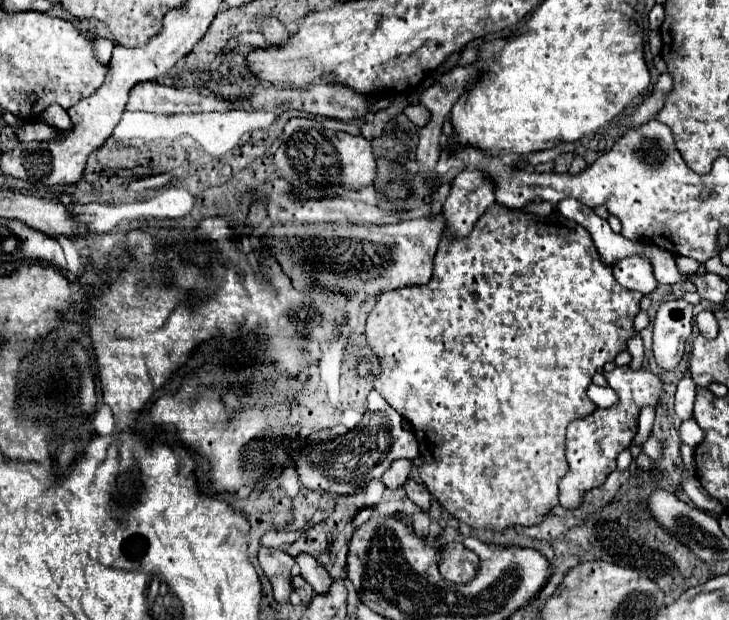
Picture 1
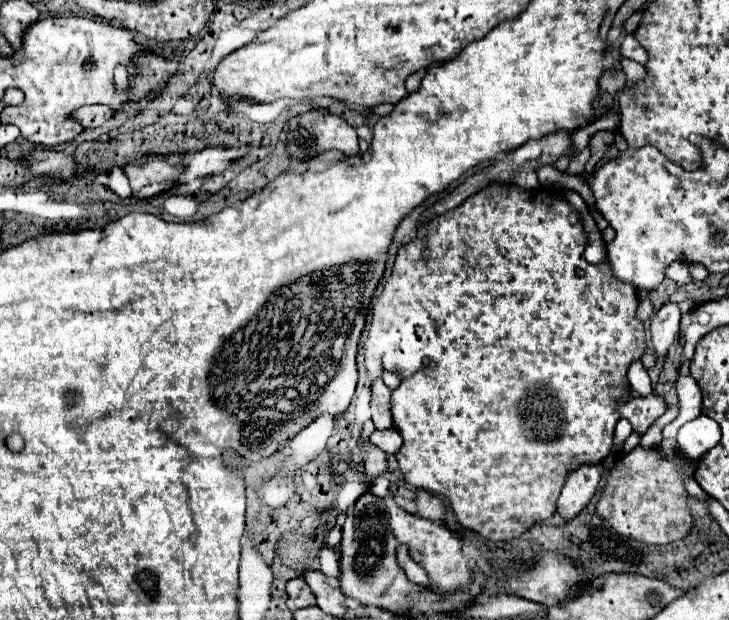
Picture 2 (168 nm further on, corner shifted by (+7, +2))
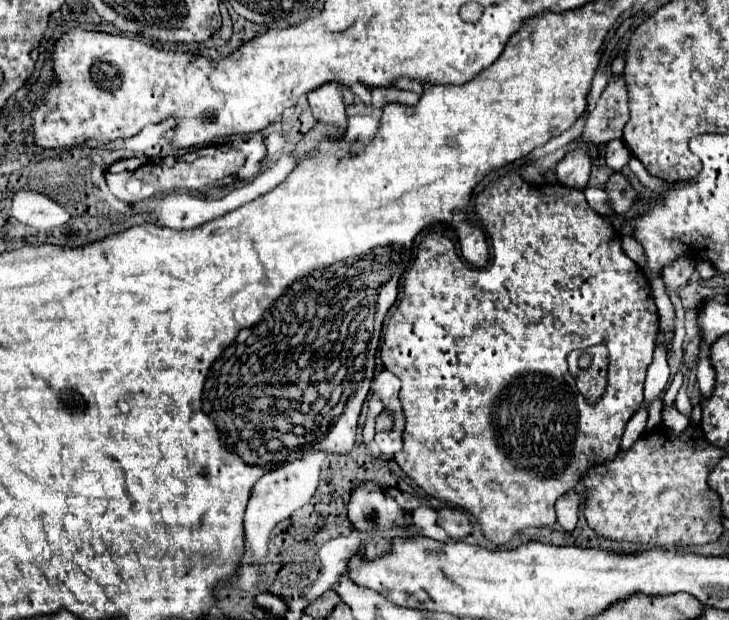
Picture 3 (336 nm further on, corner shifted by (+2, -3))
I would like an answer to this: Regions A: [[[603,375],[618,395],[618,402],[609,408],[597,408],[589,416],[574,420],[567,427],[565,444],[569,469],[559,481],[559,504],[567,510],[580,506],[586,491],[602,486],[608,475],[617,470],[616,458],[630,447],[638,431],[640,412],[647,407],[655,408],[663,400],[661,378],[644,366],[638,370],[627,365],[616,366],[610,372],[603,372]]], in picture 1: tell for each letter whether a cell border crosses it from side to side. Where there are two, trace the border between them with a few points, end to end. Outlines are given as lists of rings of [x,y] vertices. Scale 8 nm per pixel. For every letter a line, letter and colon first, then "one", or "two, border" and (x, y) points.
A: one

